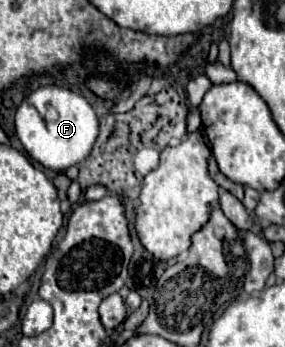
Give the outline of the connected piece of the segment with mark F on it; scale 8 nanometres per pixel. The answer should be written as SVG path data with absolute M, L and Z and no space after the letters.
M46 85L32 91L16 111L16 135L26 153L42 167L52 171L66 171L72 165L82 163L98 137L98 117L92 105L70 89L58 85Z

